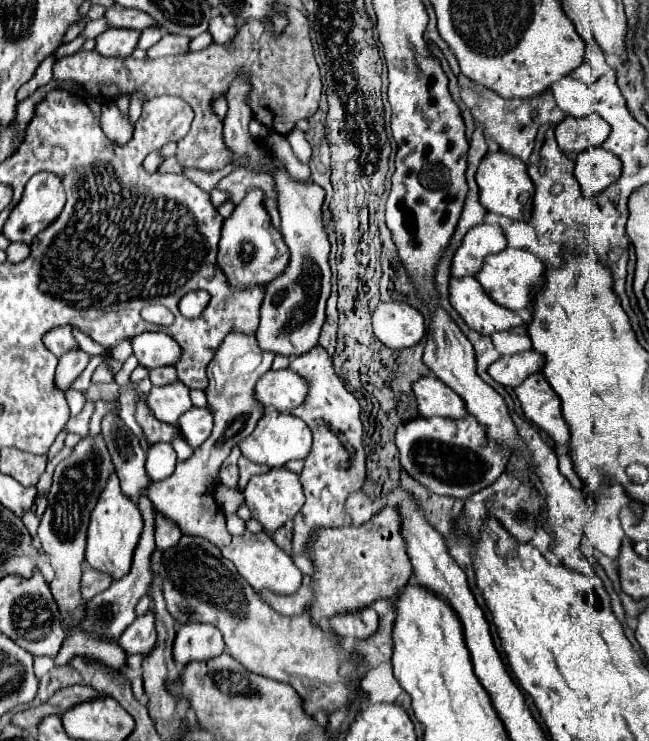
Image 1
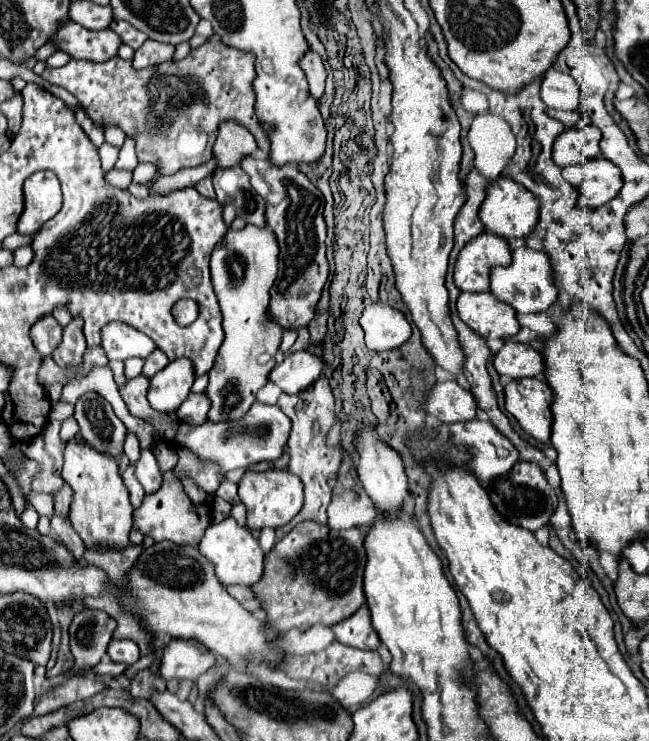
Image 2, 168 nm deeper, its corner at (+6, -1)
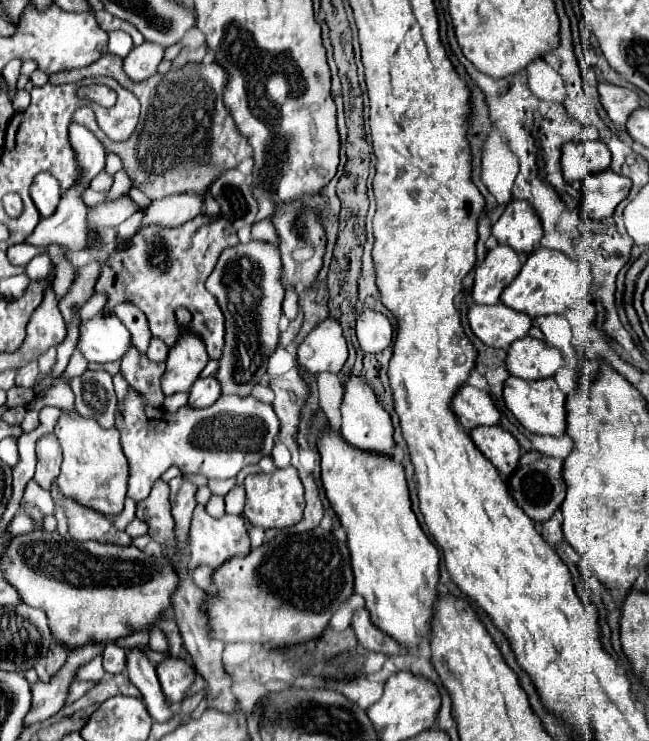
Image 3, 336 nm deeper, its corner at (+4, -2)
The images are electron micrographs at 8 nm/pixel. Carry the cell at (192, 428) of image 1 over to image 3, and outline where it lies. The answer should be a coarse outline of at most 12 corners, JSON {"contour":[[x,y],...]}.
{"contour":[[199,378],[187,406],[207,408],[221,396],[219,382]]}

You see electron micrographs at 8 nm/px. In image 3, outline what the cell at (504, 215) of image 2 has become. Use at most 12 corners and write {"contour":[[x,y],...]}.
{"contour":[[511,200],[491,226],[499,244],[529,254],[541,220],[529,202]]}

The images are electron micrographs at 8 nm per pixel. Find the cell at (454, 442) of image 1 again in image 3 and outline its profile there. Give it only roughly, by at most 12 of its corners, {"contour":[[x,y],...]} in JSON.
{"contour":[[479,426],[471,440],[503,478],[521,448],[501,426]]}

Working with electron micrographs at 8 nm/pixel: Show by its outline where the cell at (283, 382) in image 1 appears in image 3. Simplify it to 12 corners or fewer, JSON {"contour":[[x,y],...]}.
{"contour":[[327,318],[299,344],[311,374],[339,374],[347,342]]}

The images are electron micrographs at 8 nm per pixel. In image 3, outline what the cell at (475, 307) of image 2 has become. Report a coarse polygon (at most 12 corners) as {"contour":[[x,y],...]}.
{"contour":[[471,304],[473,334],[491,348],[527,336],[531,318],[505,304]]}

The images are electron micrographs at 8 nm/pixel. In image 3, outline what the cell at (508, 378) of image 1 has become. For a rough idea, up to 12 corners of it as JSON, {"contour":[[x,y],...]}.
{"contour":[[525,336],[509,346],[511,376],[539,380],[563,366],[557,348]]}

